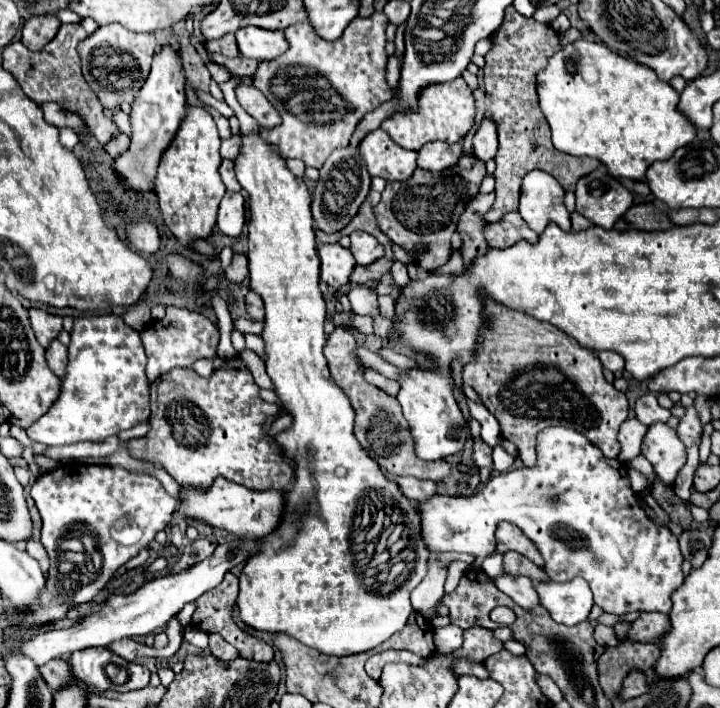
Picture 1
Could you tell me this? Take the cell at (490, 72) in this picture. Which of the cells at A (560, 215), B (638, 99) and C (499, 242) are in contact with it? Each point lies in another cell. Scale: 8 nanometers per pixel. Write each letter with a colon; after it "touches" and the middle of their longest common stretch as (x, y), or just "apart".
A: touches (530, 172)
B: touches (546, 118)
C: touches (501, 217)

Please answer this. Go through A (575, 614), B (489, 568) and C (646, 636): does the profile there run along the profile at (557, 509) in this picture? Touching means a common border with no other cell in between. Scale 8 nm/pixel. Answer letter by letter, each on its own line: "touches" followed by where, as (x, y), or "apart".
A: touches (582, 579)
B: touches (484, 559)
C: touches (655, 611)

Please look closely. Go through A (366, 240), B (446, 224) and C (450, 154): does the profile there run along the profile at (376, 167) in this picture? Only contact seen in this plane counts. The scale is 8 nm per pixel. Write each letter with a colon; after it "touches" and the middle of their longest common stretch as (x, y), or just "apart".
A: apart
B: touches (404, 180)
C: touches (416, 159)

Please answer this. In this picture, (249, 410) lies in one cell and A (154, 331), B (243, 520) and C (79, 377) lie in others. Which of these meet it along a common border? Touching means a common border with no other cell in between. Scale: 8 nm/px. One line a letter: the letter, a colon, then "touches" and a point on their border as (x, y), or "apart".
A: touches (170, 370)
B: touches (233, 482)
C: touches (150, 401)

